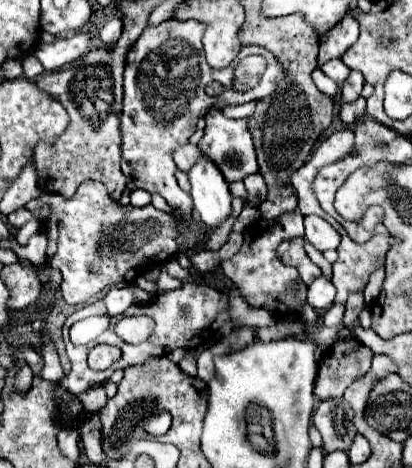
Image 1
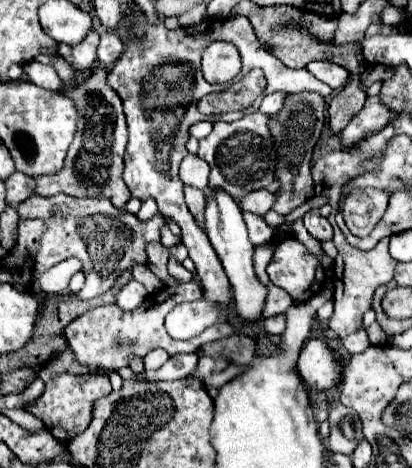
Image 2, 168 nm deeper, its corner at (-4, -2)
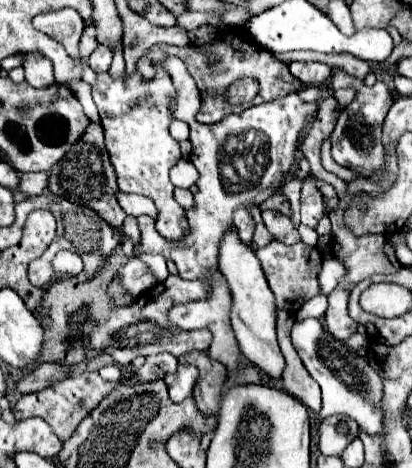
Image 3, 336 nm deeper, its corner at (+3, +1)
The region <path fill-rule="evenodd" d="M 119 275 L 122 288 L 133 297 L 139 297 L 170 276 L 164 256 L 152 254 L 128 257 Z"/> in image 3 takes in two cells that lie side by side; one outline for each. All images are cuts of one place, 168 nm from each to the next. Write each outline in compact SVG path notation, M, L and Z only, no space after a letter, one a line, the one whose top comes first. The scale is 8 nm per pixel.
M142 254L138 258L145 262L145 264L150 265L150 269L152 269L152 272L156 275L158 282L165 281L167 277L170 276L164 256Z
M128 257L126 264L120 268L119 275L122 288L133 297L139 297L158 284L158 279L150 269L150 265L145 264L138 257Z

